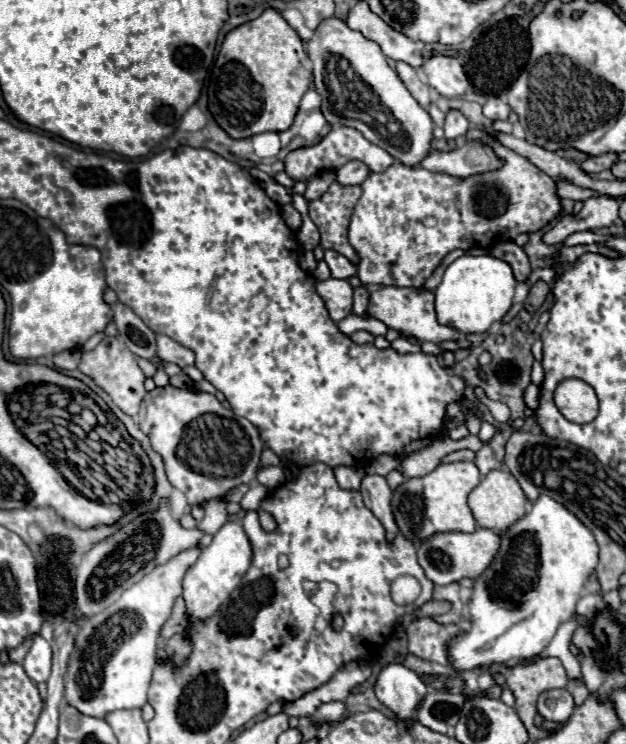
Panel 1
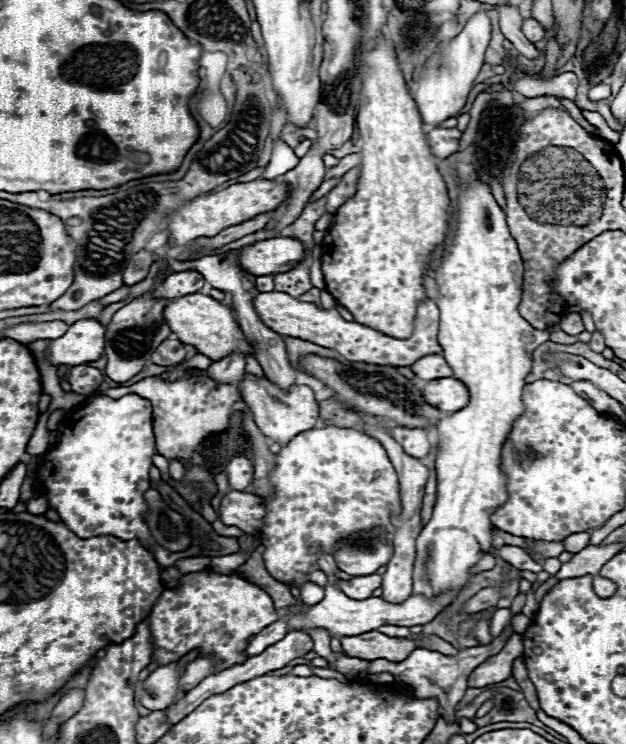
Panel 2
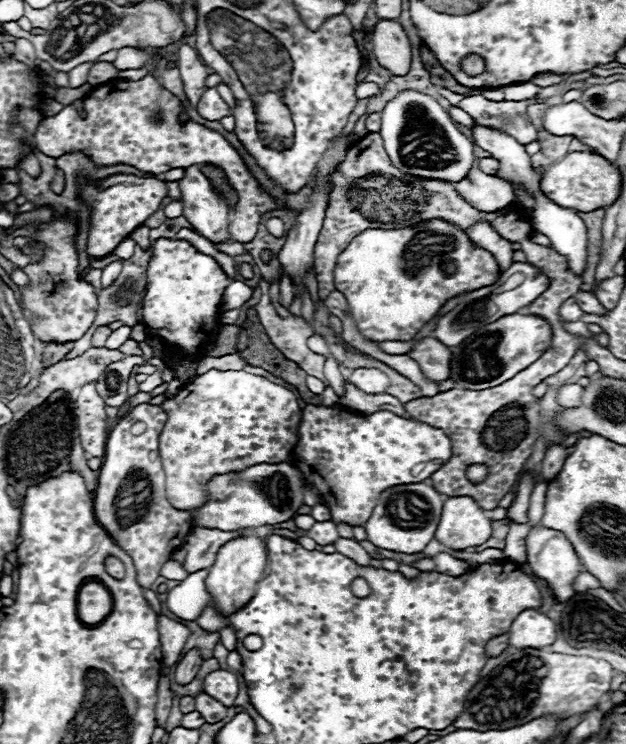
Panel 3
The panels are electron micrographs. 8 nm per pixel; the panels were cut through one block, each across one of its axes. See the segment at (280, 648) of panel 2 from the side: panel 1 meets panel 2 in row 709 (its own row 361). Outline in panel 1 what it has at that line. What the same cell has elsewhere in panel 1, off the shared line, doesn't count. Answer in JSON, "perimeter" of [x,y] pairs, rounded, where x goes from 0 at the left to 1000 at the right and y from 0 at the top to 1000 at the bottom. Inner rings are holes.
{"perimeter":[[[252,449],[252,476],[256,481],[262,481],[265,487],[278,487],[284,492],[310,492],[310,473],[304,468],[294,468],[291,462],[281,462],[281,457],[275,457],[272,452]]]}

